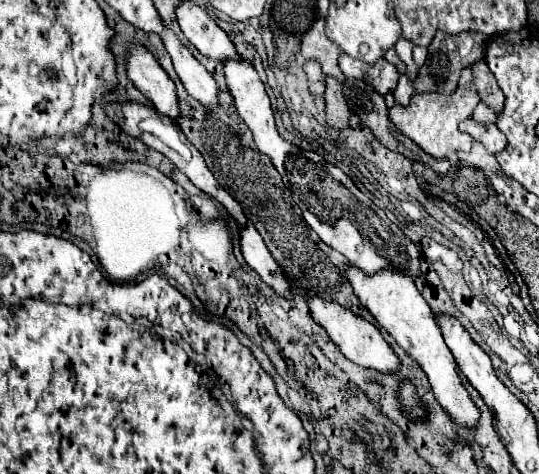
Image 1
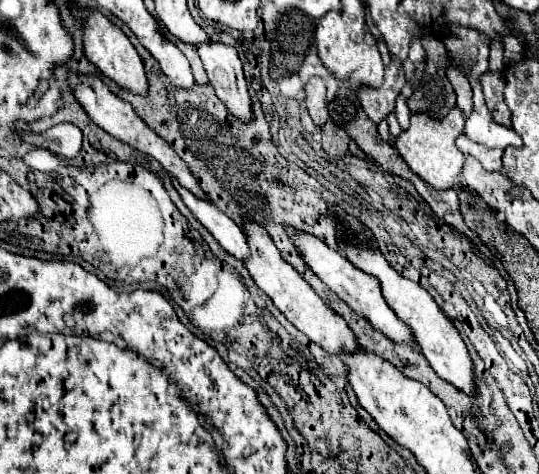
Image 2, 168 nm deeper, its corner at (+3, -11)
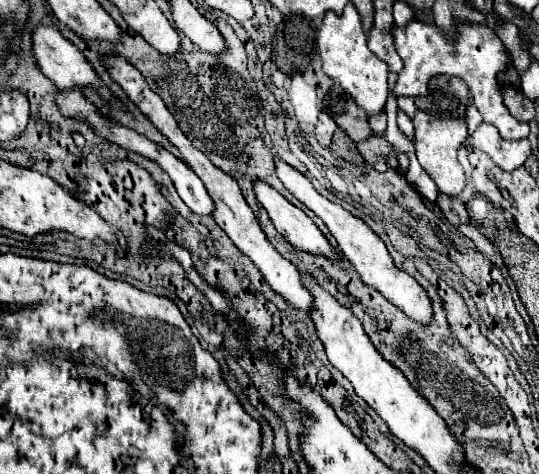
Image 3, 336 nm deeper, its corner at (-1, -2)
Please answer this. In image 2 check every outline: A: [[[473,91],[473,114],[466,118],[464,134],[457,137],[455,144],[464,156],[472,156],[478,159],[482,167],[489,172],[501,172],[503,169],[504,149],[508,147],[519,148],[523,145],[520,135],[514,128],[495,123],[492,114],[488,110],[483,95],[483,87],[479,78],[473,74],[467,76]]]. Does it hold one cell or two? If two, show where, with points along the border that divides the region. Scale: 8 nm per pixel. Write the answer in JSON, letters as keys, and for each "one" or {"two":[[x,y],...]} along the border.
{"A":{"two":[[464,134],[472,140],[489,147],[498,147],[502,150]]}}

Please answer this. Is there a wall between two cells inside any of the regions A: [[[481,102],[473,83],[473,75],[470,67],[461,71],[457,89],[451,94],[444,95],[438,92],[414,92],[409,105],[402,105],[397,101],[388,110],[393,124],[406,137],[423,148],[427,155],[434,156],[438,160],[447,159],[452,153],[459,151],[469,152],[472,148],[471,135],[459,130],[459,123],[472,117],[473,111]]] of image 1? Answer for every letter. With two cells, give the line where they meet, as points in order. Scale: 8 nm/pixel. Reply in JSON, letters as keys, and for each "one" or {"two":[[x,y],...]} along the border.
{"A":"one"}

